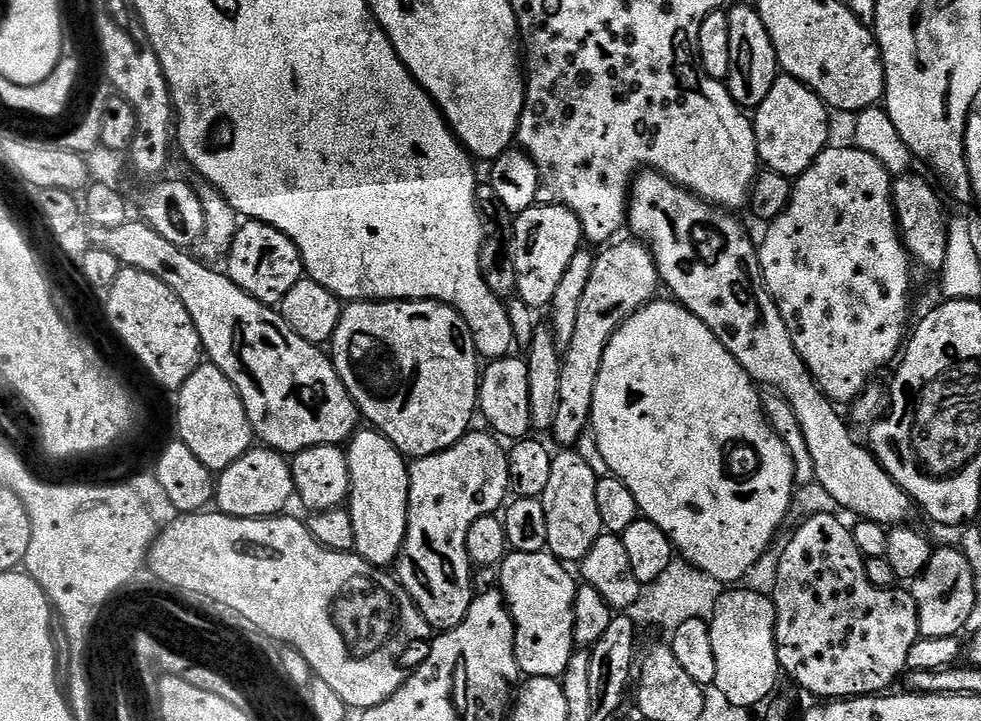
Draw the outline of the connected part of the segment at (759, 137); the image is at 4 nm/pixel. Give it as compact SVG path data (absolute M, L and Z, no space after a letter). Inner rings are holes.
M787 74L777 75L770 94L754 109L752 129L761 165L769 172L777 172L789 178L801 176L829 147L828 115L830 109L802 82Z

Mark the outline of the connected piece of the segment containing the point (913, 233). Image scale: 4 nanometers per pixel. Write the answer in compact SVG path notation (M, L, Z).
M912 175L898 176L892 181L892 206L896 212L896 226L900 230L904 249L914 261L915 267L925 268L936 274L946 258L949 217L944 216L945 201L941 193L935 187L932 189L922 177Z

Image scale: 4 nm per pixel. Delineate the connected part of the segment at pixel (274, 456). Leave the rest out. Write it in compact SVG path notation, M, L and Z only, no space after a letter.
M256 446L229 468L219 473L214 484L214 504L227 516L241 516L263 520L266 516L279 516L296 495L291 463L281 453L267 446Z

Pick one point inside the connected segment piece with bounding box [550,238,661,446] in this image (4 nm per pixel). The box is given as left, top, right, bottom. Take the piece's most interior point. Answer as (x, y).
(623, 279)

